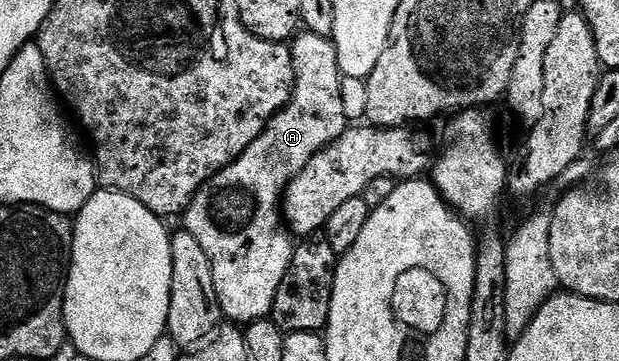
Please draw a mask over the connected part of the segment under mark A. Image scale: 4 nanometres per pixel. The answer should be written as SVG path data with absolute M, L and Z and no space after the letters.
M303 31L294 38L291 54L296 76L291 102L263 128L260 137L249 143L249 147L236 161L226 165L220 173L213 174L203 184L185 210L186 232L191 233L197 243L201 243L213 267L213 287L217 287L219 312L228 322L243 327L252 321L270 318L277 287L281 287L281 279L285 279L285 271L291 262L293 241L281 216L284 189L309 163L309 159L313 159L313 155L317 155L325 146L332 145L349 127L347 109L343 106L345 81L339 72L334 41L330 37Z

